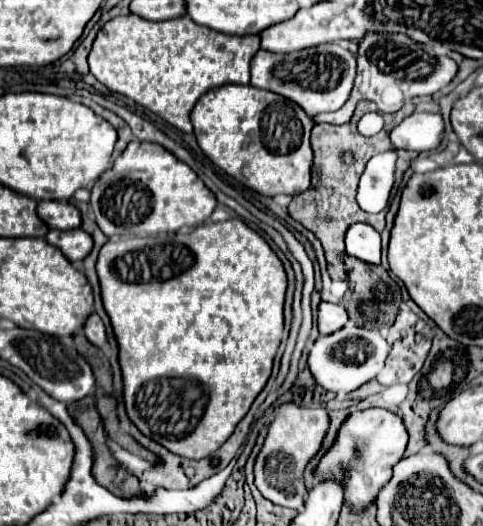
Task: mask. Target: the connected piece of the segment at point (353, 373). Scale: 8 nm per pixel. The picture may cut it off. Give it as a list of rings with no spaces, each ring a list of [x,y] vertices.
[[[347,322],[341,330],[329,336],[319,336],[315,340],[309,352],[307,364],[309,364],[309,370],[315,382],[321,388],[325,388],[327,392],[335,392],[335,394],[349,394],[351,390],[357,390],[361,384],[369,382],[381,372],[383,360],[387,358],[387,350],[389,350],[389,344],[379,332],[359,328],[353,322]]]

